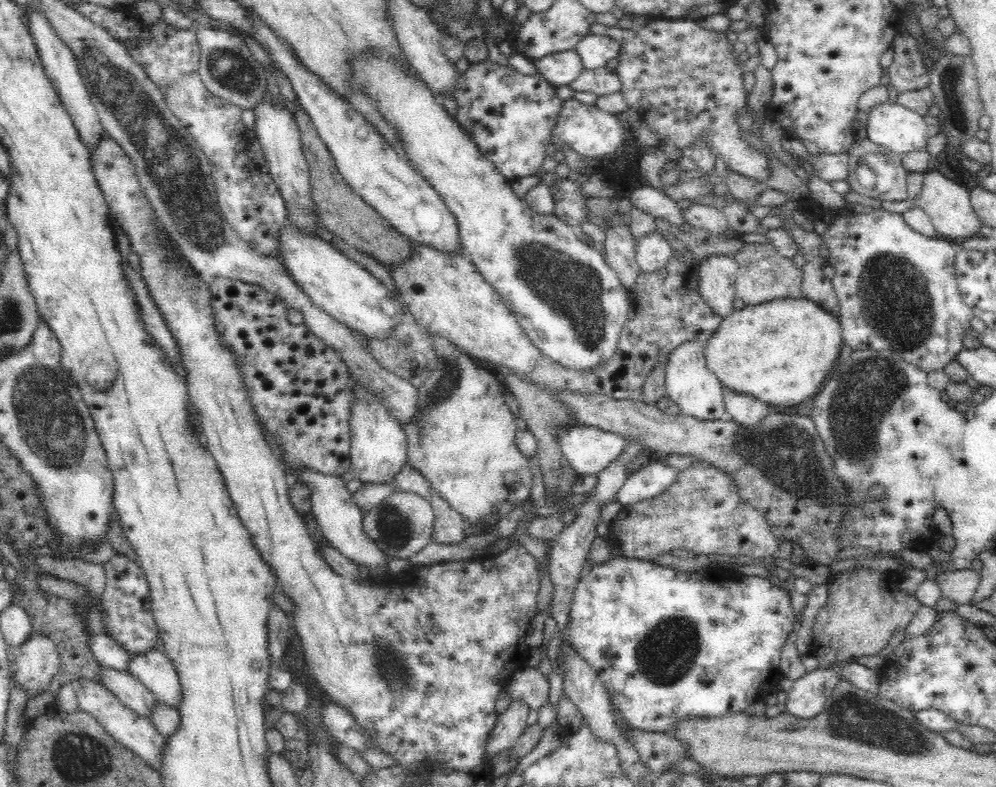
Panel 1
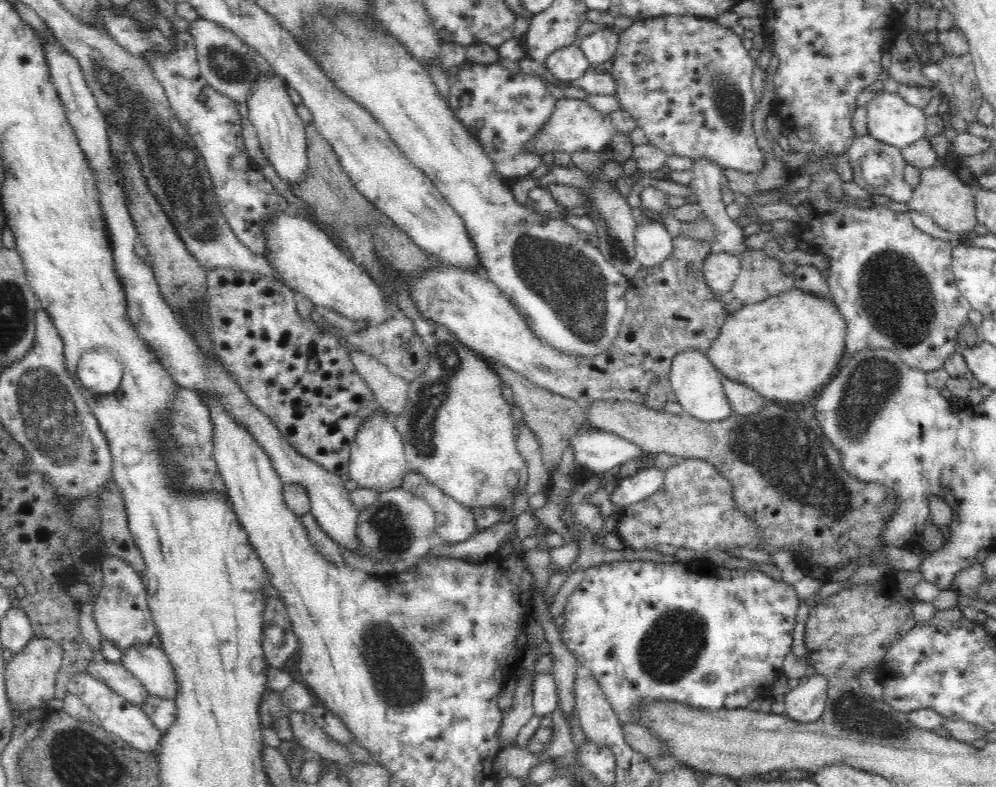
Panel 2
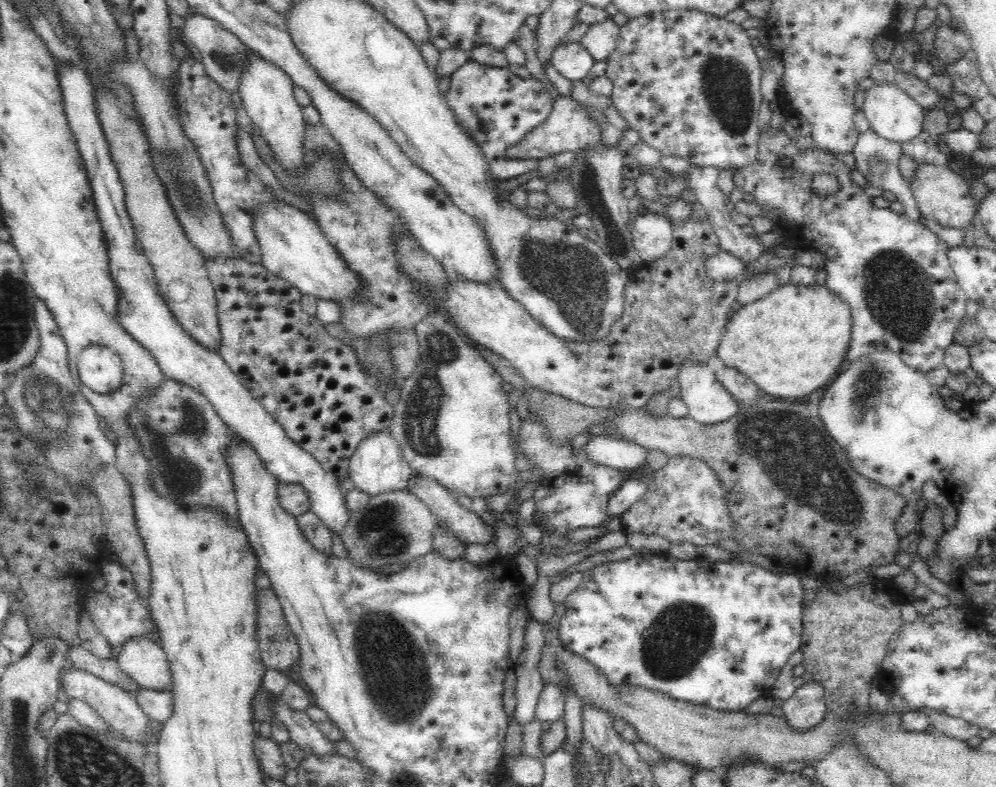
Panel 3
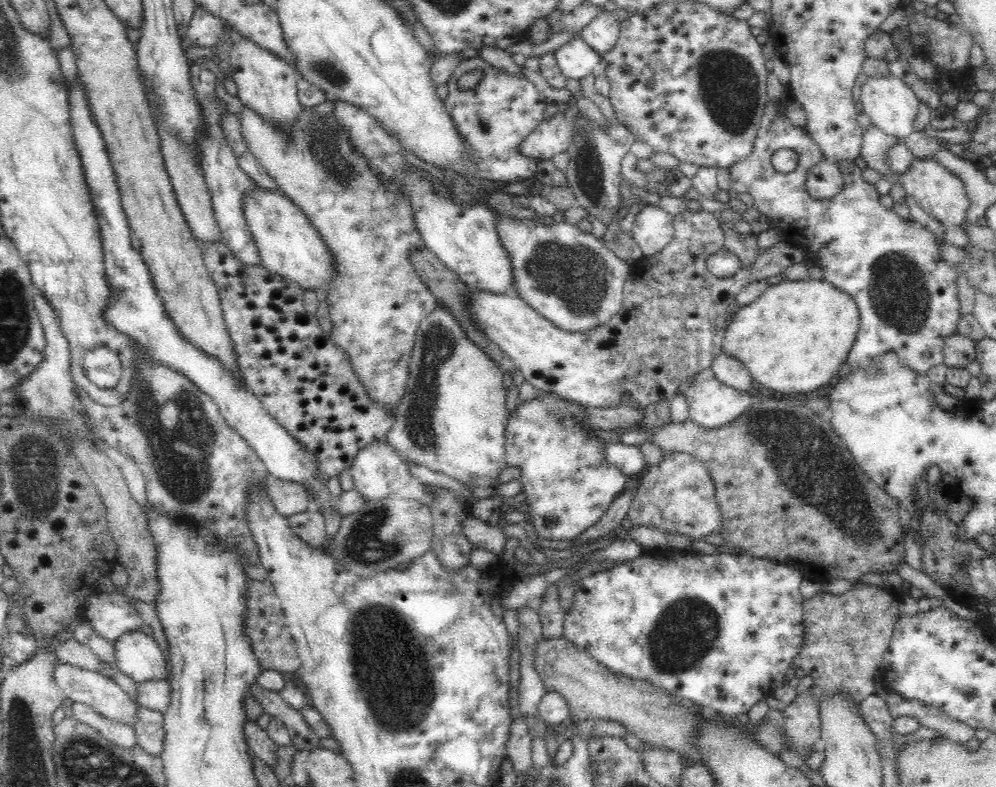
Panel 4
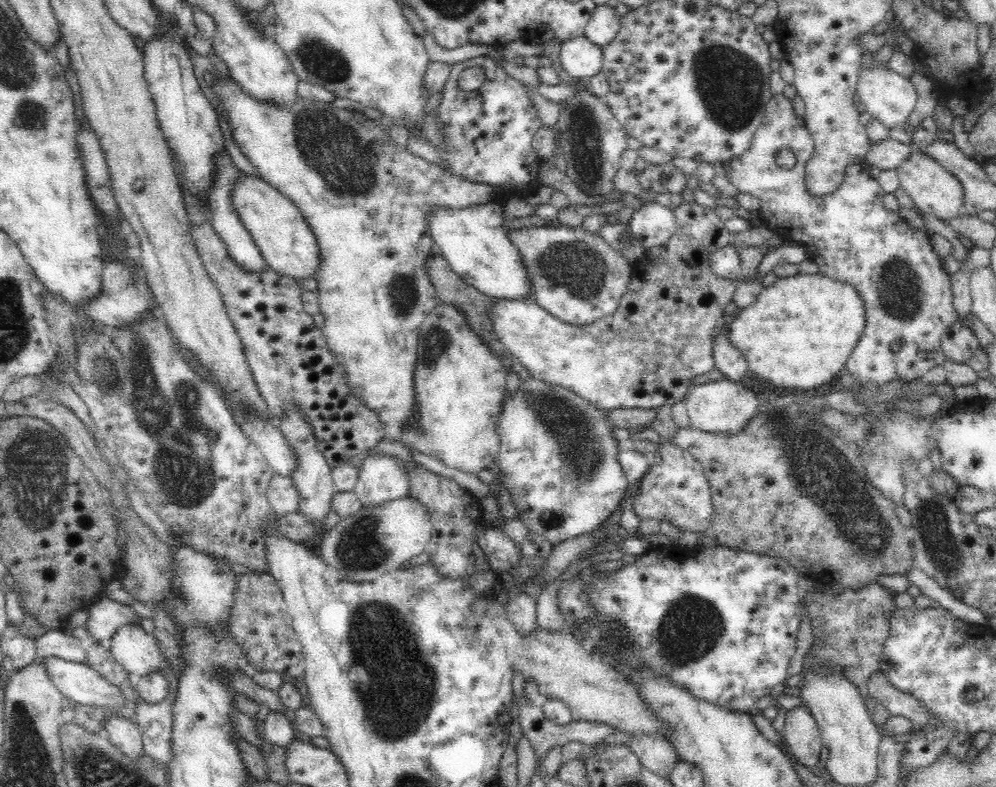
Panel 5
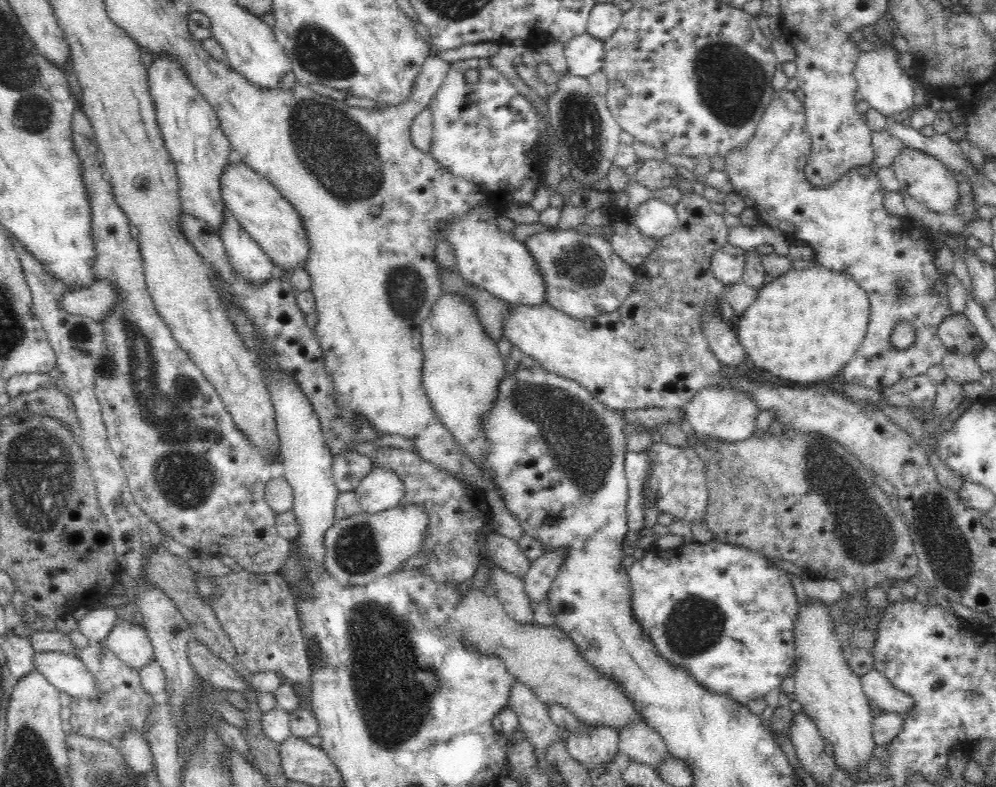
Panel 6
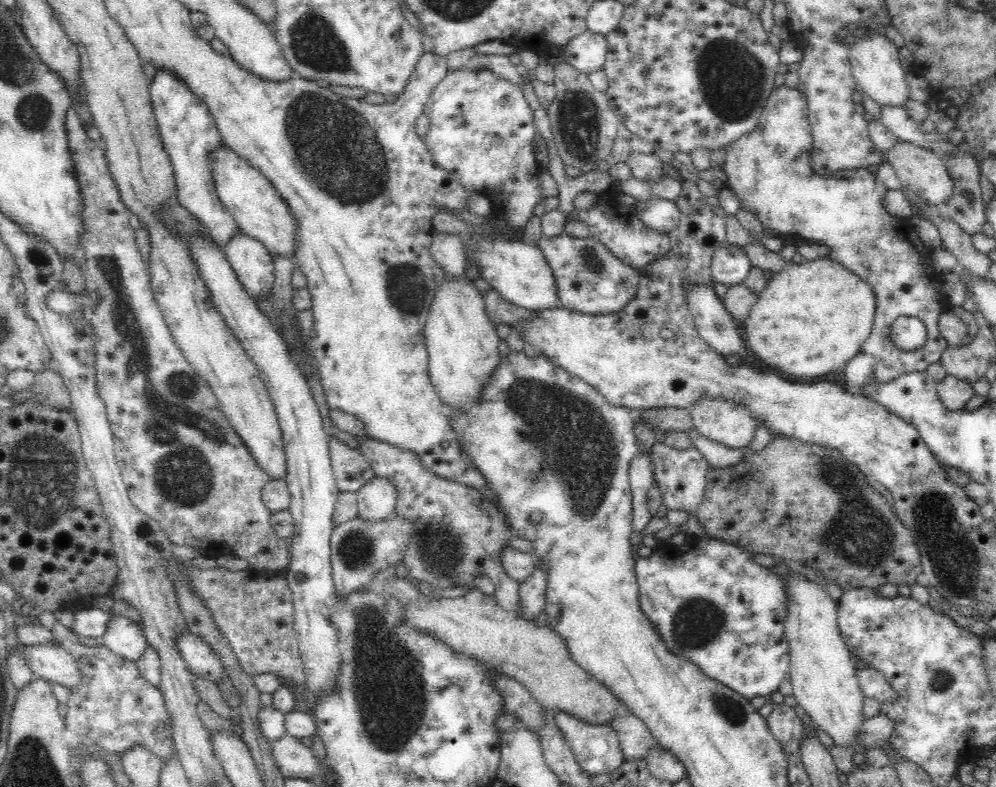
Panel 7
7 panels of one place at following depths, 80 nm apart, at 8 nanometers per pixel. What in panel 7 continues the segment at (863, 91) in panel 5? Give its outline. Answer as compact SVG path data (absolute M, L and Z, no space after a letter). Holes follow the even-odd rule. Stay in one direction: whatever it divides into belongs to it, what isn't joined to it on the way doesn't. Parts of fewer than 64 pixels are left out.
M867 30L859 32L849 50L851 71L859 90L883 106L904 107L910 100L910 91L906 82L906 72L901 66L899 50L888 37Z

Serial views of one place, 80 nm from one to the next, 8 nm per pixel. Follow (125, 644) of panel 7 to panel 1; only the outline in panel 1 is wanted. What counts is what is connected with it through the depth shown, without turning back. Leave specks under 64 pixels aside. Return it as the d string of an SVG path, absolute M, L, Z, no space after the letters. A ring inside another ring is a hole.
M150 650L131 656L128 671L155 696L158 704L179 707L183 699L182 684L173 662L162 652Z

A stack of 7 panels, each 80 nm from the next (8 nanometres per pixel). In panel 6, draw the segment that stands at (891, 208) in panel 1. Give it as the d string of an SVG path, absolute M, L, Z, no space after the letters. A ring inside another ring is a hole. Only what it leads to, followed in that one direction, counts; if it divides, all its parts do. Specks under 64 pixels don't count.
M906 147L900 156L894 160L892 169L900 184L900 189L912 196L917 202L934 213L942 214L954 212L960 198L958 181L954 173L950 172L938 160L920 150Z

